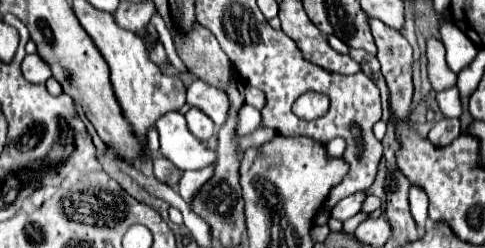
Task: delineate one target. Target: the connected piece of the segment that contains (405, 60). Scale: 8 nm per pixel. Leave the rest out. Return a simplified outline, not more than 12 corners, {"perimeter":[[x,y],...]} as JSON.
{"perimeter":[[370,19],[390,105],[408,119],[412,47],[378,19]]}

